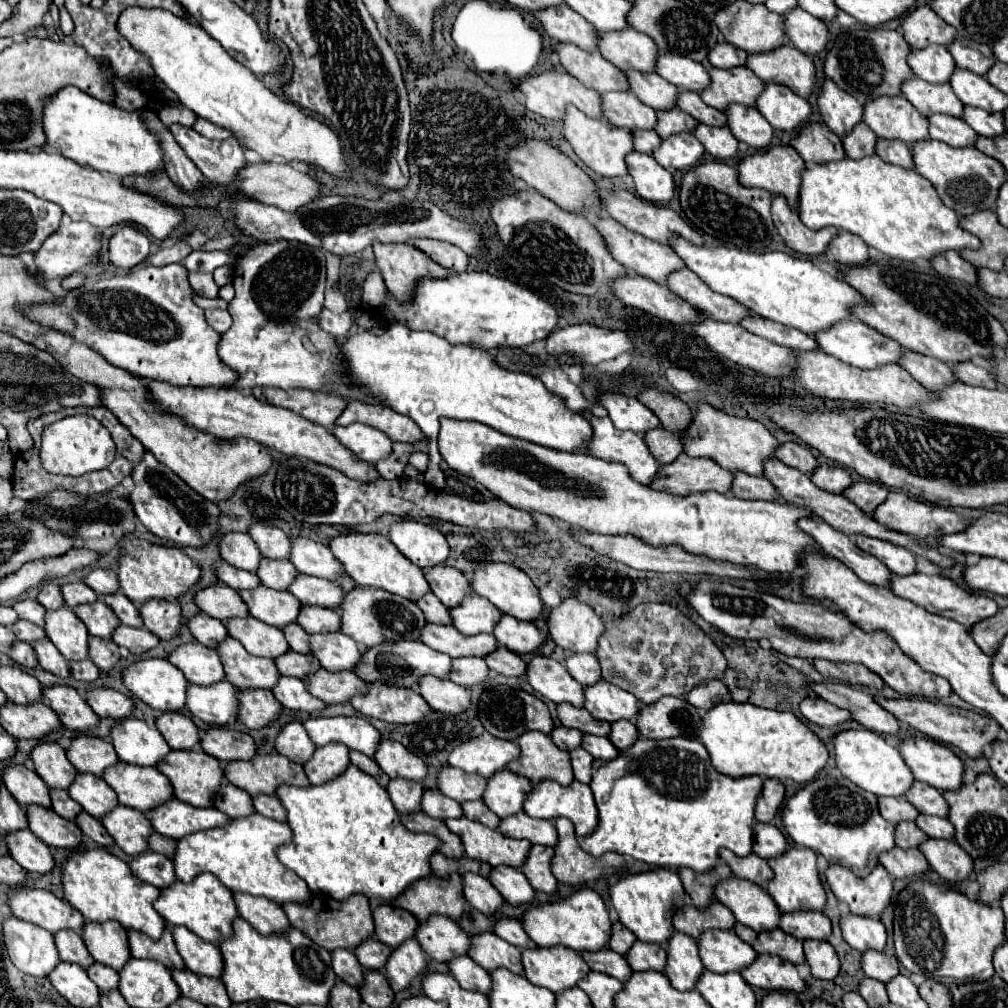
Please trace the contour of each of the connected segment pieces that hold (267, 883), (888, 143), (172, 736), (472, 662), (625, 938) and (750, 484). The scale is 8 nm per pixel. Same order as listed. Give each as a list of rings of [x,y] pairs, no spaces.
[[[259,813],[247,815],[243,819],[231,819],[227,827],[217,827],[211,831],[197,831],[191,835],[185,835],[183,839],[177,839],[175,849],[175,877],[179,881],[193,881],[195,875],[209,871],[213,873],[225,887],[233,891],[243,891],[249,895],[267,897],[275,903],[307,903],[309,889],[303,879],[299,879],[293,871],[287,871],[283,863],[279,863],[275,849],[291,841],[291,829],[287,823],[267,819]]]
[[[877,139],[877,143],[875,143],[875,153],[877,153],[883,161],[887,161],[887,163],[913,169],[911,151],[909,151],[909,147],[907,147],[903,141],[899,141],[899,139]]]
[[[163,713],[155,719],[155,727],[171,749],[195,749],[199,745],[199,729],[183,713]]]
[[[453,659],[451,675],[447,675],[453,683],[471,687],[475,683],[485,681],[489,675],[489,667],[485,659]]]
[[[613,913],[613,917],[609,917],[609,919],[611,919],[611,939],[609,939],[609,949],[611,949],[611,951],[617,951],[619,955],[625,955],[627,949],[637,941],[637,937],[635,937],[627,927],[623,927],[623,925],[619,923],[617,913]]]
[[[733,471],[735,481],[731,493],[739,499],[763,499],[763,501],[777,501],[777,489],[765,477],[753,477],[741,471]]]

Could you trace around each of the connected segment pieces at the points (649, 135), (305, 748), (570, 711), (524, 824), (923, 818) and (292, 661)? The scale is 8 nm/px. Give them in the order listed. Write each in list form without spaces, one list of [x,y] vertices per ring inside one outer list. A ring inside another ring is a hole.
[[[631,131],[633,147],[641,153],[651,153],[655,147],[659,147],[661,137],[655,131]]]
[[[291,721],[285,727],[281,727],[279,735],[275,737],[275,749],[277,753],[289,757],[291,761],[303,765],[315,751],[313,741],[307,737],[307,731],[299,721]]]
[[[569,703],[557,705],[557,717],[559,717],[559,721],[565,727],[579,729],[581,733],[591,733],[591,735],[603,735],[603,737],[607,737],[609,729],[611,729],[611,723],[599,721],[599,719],[591,717],[587,709],[577,709],[577,707],[569,705]]]
[[[523,811],[519,815],[509,815],[507,819],[501,819],[497,829],[503,835],[513,837],[513,839],[527,839],[531,843],[549,845],[549,847],[553,847],[557,843],[557,831],[555,831],[553,821],[531,819]]]
[[[917,815],[915,823],[919,825],[919,829],[923,829],[929,837],[933,839],[953,839],[953,825],[947,819],[939,819],[939,817],[929,817],[929,815]]]
[[[287,651],[279,657],[275,657],[273,661],[279,667],[281,675],[293,675],[293,677],[299,677],[299,679],[305,679],[305,675],[315,671],[315,667],[321,667],[315,657],[301,655],[301,653],[295,653],[295,651]]]

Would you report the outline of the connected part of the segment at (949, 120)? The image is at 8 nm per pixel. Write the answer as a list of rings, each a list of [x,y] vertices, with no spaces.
[[[935,113],[935,115],[929,115],[927,119],[929,119],[931,139],[943,141],[951,147],[971,147],[977,139],[977,133],[971,131],[971,127],[967,127],[967,123],[959,117]]]

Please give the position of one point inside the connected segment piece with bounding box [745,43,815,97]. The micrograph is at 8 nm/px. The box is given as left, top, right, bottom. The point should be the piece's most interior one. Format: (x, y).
(787, 65)

